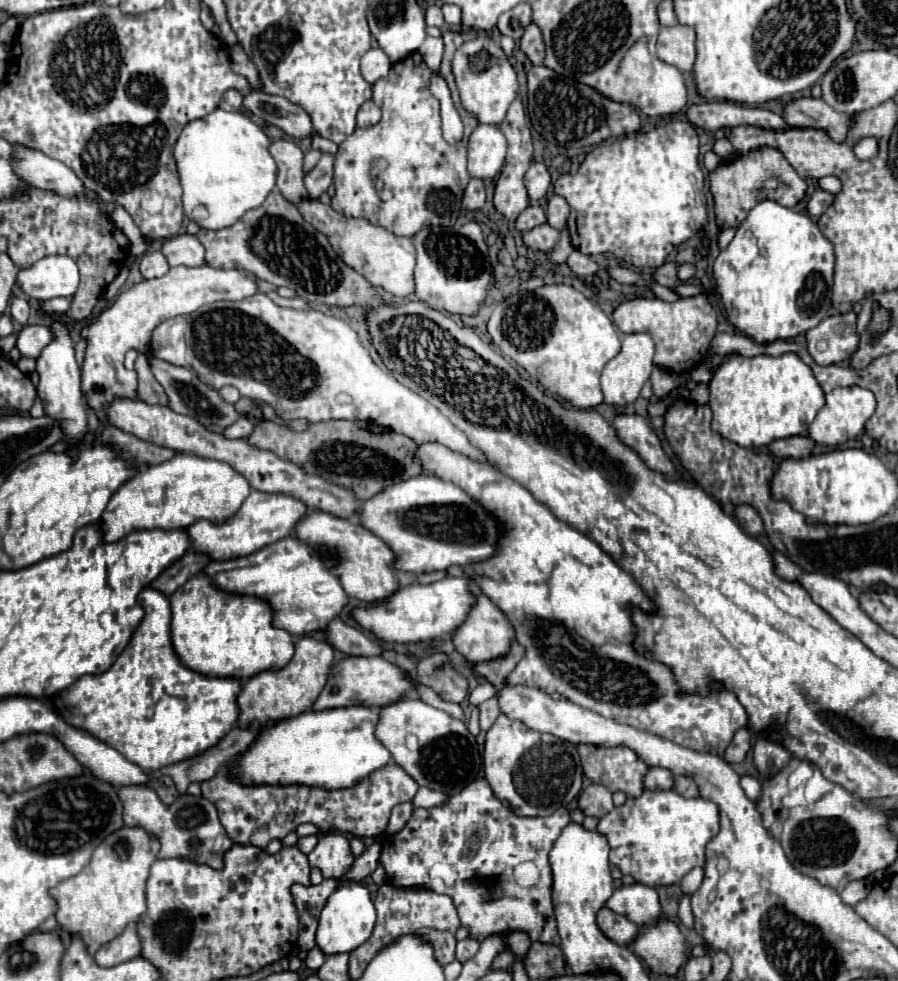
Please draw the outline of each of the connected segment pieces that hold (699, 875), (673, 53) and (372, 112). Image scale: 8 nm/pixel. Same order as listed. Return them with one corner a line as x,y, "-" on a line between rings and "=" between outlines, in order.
693,868
683,880
681,880
681,890
683,894
693,894
695,890
699,890
703,882
703,868
=
671,26
661,28
659,40
657,40
657,56
679,68
681,72
691,72
695,66
695,30
689,26
=
367,100
367,102
359,108
359,112
357,112
357,126
359,126
359,128
373,126
373,124
377,124
379,120
381,120
381,110
379,110
371,100

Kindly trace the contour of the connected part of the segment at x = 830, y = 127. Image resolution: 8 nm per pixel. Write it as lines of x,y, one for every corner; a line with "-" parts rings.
811,96
787,102
781,110
781,116
789,126
827,130
835,142
843,142
853,122
851,116
839,114
831,106
827,106
821,98
811,98

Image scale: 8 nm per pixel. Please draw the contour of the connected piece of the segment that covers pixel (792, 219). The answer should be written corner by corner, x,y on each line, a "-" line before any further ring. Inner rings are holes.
763,200
749,212
731,244
717,256
713,264
713,278
731,324
755,342
769,344
779,338
795,338
817,326
827,316
831,308
833,266
833,244
823,236
823,232
807,214
785,208
773,200

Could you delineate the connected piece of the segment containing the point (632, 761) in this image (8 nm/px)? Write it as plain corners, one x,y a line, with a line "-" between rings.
577,746
585,774
609,788
611,792
621,790
627,796
639,796
643,792
643,776
647,764
629,748
595,748

